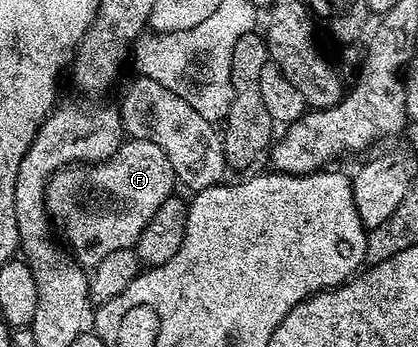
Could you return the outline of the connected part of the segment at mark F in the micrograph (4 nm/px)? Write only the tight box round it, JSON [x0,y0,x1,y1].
[46,138,176,267]

